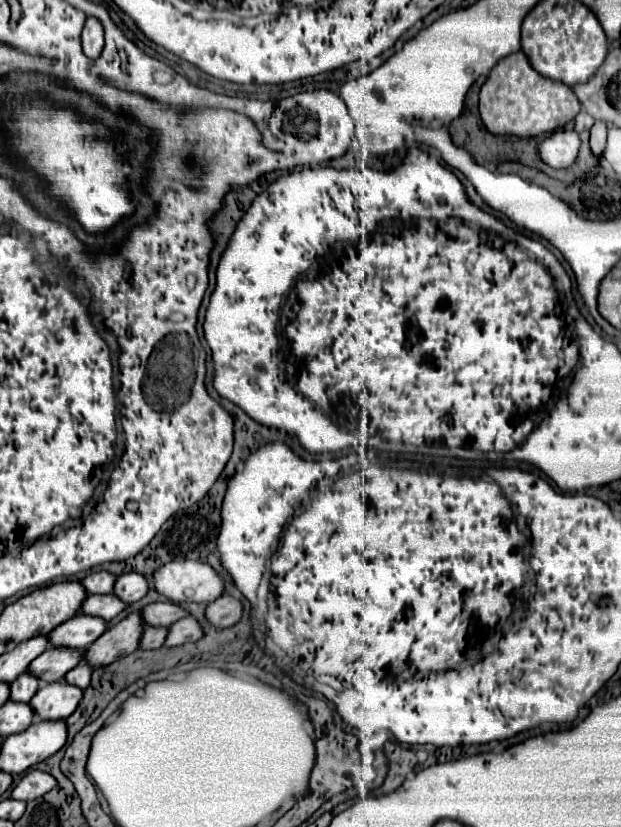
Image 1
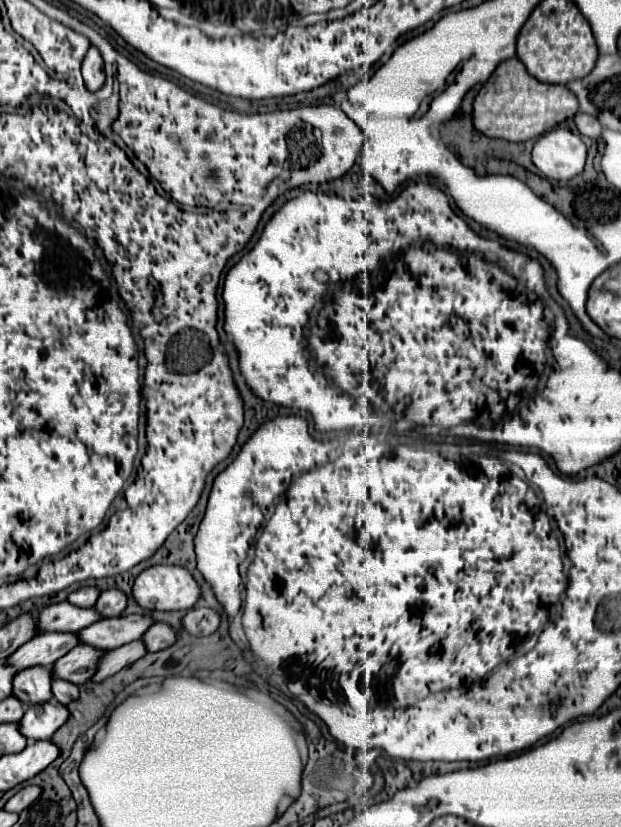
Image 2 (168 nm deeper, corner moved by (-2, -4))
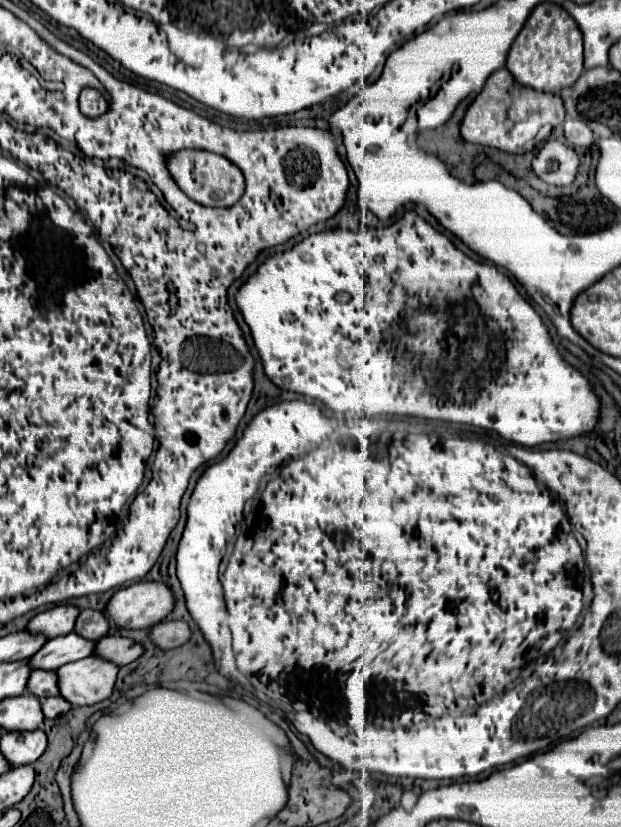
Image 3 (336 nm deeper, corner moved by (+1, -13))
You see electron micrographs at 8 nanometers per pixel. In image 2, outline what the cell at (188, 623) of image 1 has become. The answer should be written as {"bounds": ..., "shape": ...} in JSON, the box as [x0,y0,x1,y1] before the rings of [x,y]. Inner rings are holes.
{"bounds":[142,623,178,651],"shape":[[[154,623],[154,625],[146,631],[146,635],[142,637],[142,641],[146,643],[146,649],[148,649],[148,651],[162,651],[162,649],[174,645],[176,639],[178,639],[178,633],[176,633],[176,629],[174,629],[172,625],[168,625],[168,623]]]}

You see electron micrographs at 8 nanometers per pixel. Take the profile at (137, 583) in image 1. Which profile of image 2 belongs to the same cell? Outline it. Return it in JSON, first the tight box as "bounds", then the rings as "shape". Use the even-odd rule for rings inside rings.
{"bounds":[94,589,128,617],"shape":[[[106,589],[106,591],[100,593],[100,597],[98,597],[94,607],[104,617],[118,617],[126,609],[126,605],[128,605],[128,597],[126,597],[124,591],[120,591],[120,589]]]}

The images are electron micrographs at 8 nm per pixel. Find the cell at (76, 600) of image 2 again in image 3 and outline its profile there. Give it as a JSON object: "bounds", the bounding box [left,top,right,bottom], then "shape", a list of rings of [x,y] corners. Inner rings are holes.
{"bounds":[25,604,79,638],"shape":[[[65,604],[53,606],[53,608],[33,616],[25,630],[29,634],[41,634],[45,638],[65,636],[73,630],[77,614],[79,614],[79,608],[75,608],[75,606],[65,606]]]}

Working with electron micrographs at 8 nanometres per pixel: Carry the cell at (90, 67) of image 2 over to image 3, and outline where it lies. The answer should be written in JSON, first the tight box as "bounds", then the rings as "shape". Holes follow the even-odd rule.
{"bounds":[79,88,107,118],"shape":[[[85,88],[79,96],[79,108],[87,118],[99,118],[107,110],[107,102],[95,88]]]}

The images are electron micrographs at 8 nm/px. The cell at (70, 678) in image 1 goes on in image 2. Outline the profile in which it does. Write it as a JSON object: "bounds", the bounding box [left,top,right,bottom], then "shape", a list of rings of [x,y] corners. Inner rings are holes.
{"bounds":[52,679,80,705],"shape":[[[54,679],[52,683],[52,693],[54,693],[54,699],[62,705],[68,705],[72,703],[74,699],[80,697],[80,687],[74,685],[74,683],[66,683],[64,679]]]}

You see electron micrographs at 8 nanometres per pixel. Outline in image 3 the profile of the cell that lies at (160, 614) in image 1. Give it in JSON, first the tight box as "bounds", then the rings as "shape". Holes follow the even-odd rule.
{"bounds":[29,632,95,670],"shape":[[[75,632],[51,638],[43,644],[39,652],[29,658],[33,670],[57,670],[63,664],[87,658],[93,654],[95,642],[77,636]]]}

